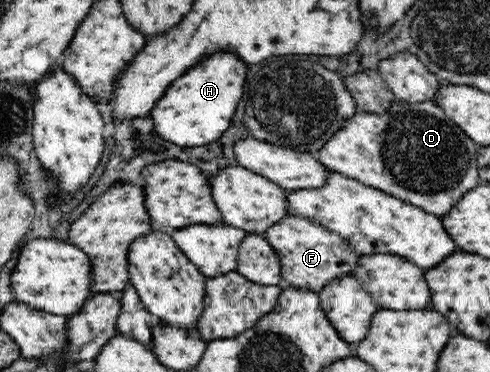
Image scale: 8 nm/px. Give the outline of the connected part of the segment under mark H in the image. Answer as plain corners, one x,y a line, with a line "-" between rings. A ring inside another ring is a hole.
218,54
210,62
202,62
194,70
182,74
174,80
170,90
158,100
156,108
150,112
155,134
168,143
178,146
202,146
220,138
230,126
238,102
244,104
244,84
246,84
246,64
230,54

